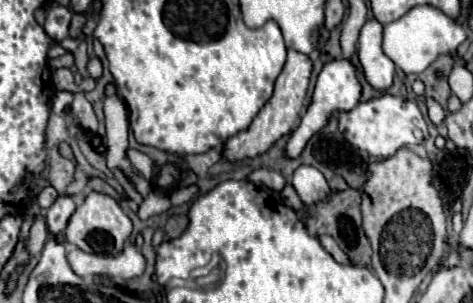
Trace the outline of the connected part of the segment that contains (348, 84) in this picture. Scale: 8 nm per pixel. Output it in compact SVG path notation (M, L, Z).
M332 60L332 62L328 62L322 68L320 76L318 76L318 82L314 86L312 100L306 106L306 112L302 114L298 126L292 130L292 134L290 134L288 142L286 142L286 150L284 150L286 158L292 158L292 160L298 158L304 152L304 146L308 144L308 140L314 134L318 134L328 124L328 120L330 120L332 114L352 110L360 102L360 90L362 88L360 88L360 82L356 78L356 68L350 64L350 60Z

